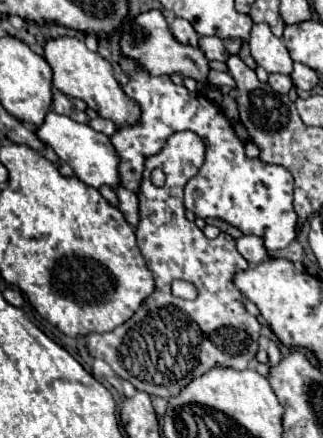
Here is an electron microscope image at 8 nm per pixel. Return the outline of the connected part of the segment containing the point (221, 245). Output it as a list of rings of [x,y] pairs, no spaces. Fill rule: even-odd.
[[[191,131],[175,133],[167,139],[165,147],[159,155],[149,157],[143,171],[141,191],[139,191],[139,209],[141,209],[141,221],[137,225],[137,245],[145,257],[147,267],[153,273],[155,279],[155,291],[143,301],[139,311],[119,325],[117,329],[109,333],[89,333],[87,335],[87,349],[91,357],[103,359],[121,379],[127,379],[133,383],[135,389],[145,391],[155,397],[175,397],[181,393],[183,385],[189,385],[195,377],[201,377],[215,365],[231,367],[235,371],[249,369],[257,349],[259,349],[259,331],[261,325],[255,317],[251,317],[245,309],[245,299],[241,291],[233,283],[233,275],[239,271],[249,269],[249,263],[245,257],[237,251],[235,239],[227,233],[219,233],[215,239],[207,239],[203,231],[185,219],[185,207],[183,207],[183,187],[185,183],[199,171],[199,165],[203,165],[203,141],[195,137]],[[153,169],[161,169],[165,173],[165,185],[155,187],[151,183]],[[173,279],[185,279],[197,285],[199,295],[195,301],[179,299],[171,293],[171,281]]]

